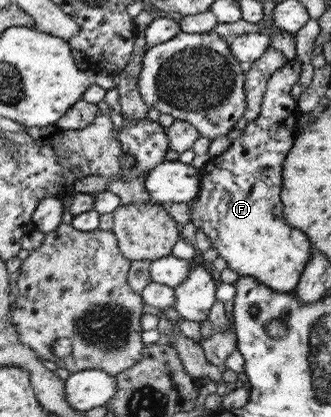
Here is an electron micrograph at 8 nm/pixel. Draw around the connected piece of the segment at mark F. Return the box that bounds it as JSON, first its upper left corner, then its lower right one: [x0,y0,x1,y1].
[189,58,312,293]

